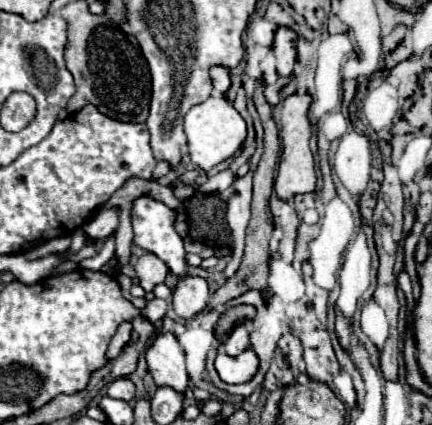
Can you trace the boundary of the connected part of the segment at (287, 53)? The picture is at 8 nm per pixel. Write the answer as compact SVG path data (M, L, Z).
M281 26L275 32L273 52L277 58L279 76L289 76L293 72L293 66L297 60L297 32L287 26Z

